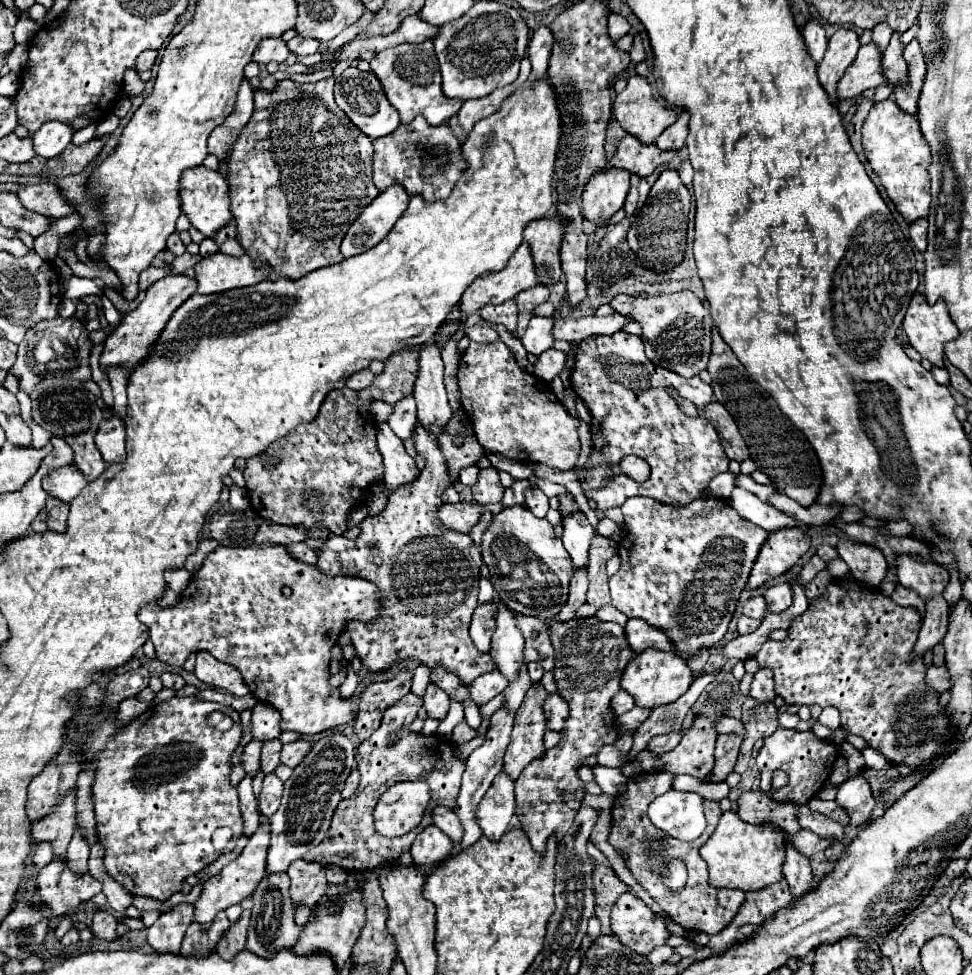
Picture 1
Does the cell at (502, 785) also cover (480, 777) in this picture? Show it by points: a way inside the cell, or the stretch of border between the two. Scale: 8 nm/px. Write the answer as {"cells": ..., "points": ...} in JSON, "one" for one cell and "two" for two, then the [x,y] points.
{"cells":"two","points":[[482,836],[482,832],[477,824],[476,809],[479,807],[487,790],[491,787],[493,780],[502,771]]}

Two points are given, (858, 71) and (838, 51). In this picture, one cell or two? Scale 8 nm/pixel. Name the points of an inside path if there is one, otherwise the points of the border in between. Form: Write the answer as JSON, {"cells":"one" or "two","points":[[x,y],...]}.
{"cells":"two","points":[[840,101],[839,97],[837,96],[838,83],[841,81],[841,78],[843,77],[845,70],[856,60],[859,48],[862,46]]}

